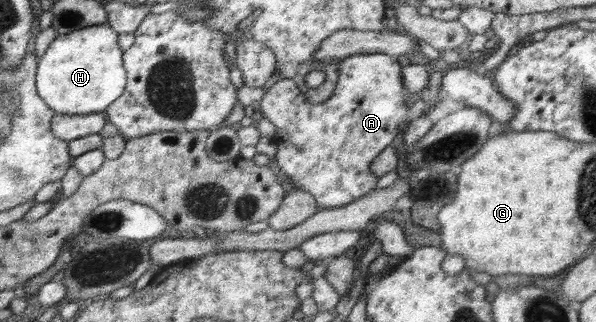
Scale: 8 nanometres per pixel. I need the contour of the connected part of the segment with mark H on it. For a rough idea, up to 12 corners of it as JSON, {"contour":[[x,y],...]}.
{"contour":[[119,35],[57,36],[38,61],[39,97],[67,115],[109,109],[126,89]]}

